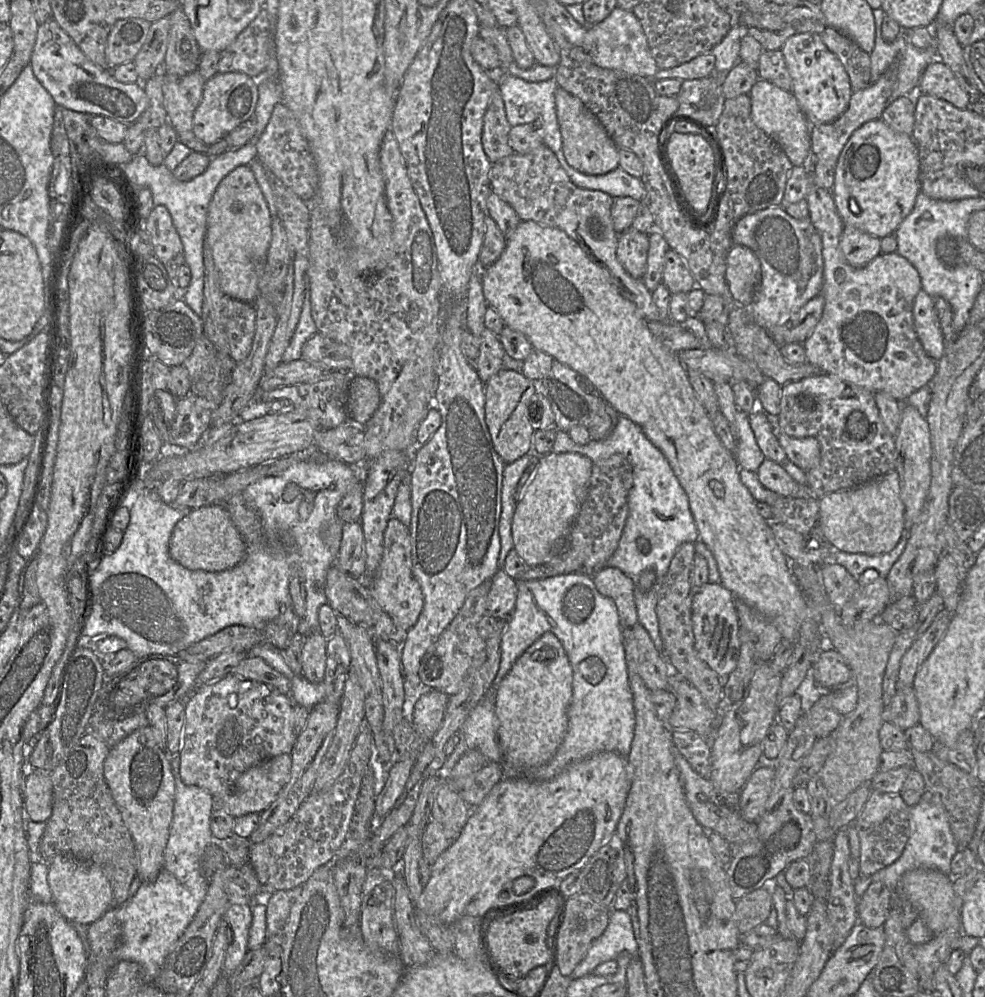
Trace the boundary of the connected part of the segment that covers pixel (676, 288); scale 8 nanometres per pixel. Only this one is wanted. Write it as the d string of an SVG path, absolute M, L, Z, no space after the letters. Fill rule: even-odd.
M669 249L665 254L662 283L671 294L688 293L695 287L695 280L685 261L672 249Z

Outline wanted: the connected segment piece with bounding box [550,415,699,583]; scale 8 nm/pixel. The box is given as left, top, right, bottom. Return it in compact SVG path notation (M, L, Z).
M619 415L616 425L605 438L591 440L585 445L574 443L568 432L556 429L550 452L579 453L588 457L593 463L614 454L621 454L631 464L633 486L628 495L628 517L618 547L606 565L620 569L634 583L647 570L655 574L657 581L667 573L675 552L682 544L695 543L699 540L688 496L668 460L647 438L641 427L624 415Z

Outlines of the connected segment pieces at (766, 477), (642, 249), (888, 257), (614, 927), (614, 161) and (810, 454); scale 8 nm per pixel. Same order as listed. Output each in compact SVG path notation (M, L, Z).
M765 458L758 468L757 477L767 489L783 497L808 498L813 496L808 485L797 483L781 464Z
M630 227L618 236L617 259L635 279L642 279L647 269L648 235Z
M812 152L802 167L811 175L806 201L810 220L822 239L824 267L820 293L825 300L820 321L803 343L806 360L820 372L905 402L911 394L928 384L937 370L937 362L925 352L914 327L914 300L922 290L920 275L914 265L897 251L881 252L861 268L848 264L839 246L844 223L832 192L814 182Z
M610 908L609 922L608 922L608 925L607 925L605 931L603 932L603 934L599 938L597 938L592 943L585 958L576 966L576 968L574 969L572 974L570 975L571 980L581 978L581 977L586 976L588 974L594 974L594 971L598 965L600 965L604 962L607 962L607 961L612 961L612 960L616 961L616 963L618 964L617 971L619 971L620 970L620 963L621 963L620 953L624 950L629 952L629 954L631 955L631 959L629 960L628 965L632 959L639 958L639 949L638 949L638 945L637 945L637 942L634 937L631 916L630 916L629 910L628 911L627 910L616 910L616 909Z
M561 87L555 90L557 120L562 137L562 151L567 163L587 175L603 175L619 166L619 147L607 134L598 118L582 101Z
M768 415L774 435L783 447L786 457L804 472L818 466L821 460L819 442L812 437L794 438L788 436L779 426L777 415Z

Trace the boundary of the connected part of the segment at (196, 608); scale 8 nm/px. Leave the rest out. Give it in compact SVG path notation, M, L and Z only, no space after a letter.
M144 488L140 491L131 508L129 508L130 519L129 524L123 532L122 542L117 550L113 553L107 553L104 547L99 551L86 565L85 577L86 577L86 588L87 598L84 605L85 621L84 626L79 636L77 646L83 647L84 645L91 649L91 640L94 637L101 634L108 634L110 636L116 636L123 639L129 650L131 650L137 657L144 657L148 655L176 655L193 644L216 634L222 629L240 625L244 627L261 629L266 623L274 620L279 614L288 607L293 607L292 598L289 592L289 569L287 560L283 558L274 558L268 553L264 553L261 550L261 542L246 542L246 555L243 561L237 566L220 571L220 572L206 572L206 571L193 571L184 568L177 562L175 562L169 555L169 540L172 531L176 523L186 516L192 509L188 507L175 506L173 504L165 503L158 495L156 488Z

